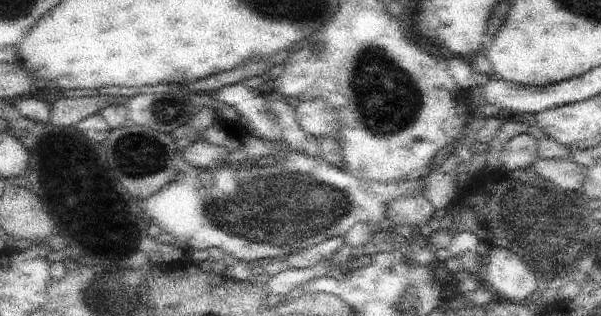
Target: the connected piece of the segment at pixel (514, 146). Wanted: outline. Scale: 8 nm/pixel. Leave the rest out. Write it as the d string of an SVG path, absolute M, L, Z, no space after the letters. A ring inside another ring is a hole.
M522 133L512 137L499 154L502 165L508 170L527 168L539 157L538 140L530 133Z

